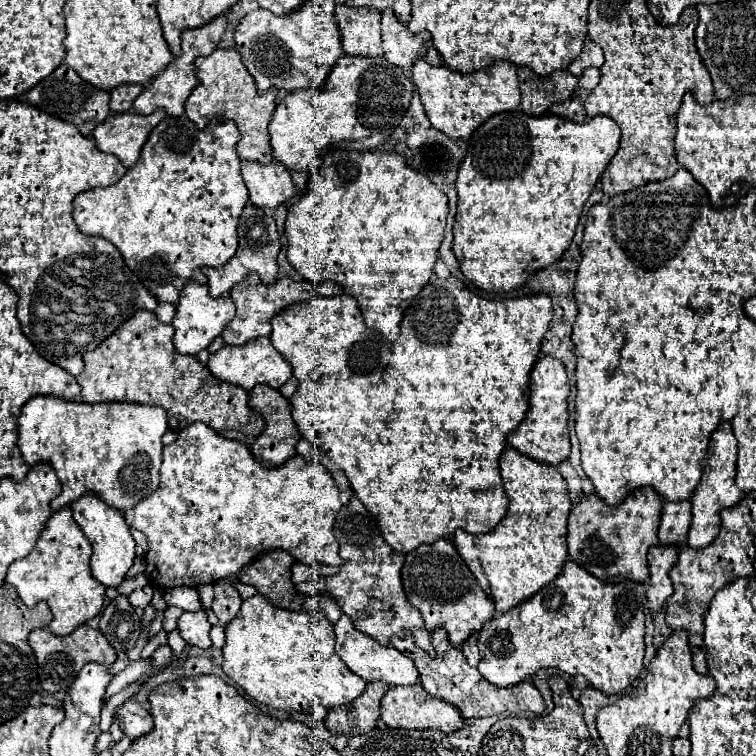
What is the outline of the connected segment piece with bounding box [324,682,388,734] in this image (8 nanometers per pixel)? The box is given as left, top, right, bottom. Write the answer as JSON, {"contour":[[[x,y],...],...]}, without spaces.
{"contour":[[[370,682],[354,702],[328,710],[326,728],[336,734],[368,734],[378,724],[380,700],[386,692],[388,684]]]}

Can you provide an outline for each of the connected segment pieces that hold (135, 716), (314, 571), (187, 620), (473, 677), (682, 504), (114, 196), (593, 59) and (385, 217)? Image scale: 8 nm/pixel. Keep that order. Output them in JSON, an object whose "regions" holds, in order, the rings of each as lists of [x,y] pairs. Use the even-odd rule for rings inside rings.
{"regions":[[[[128,698],[124,704],[120,704],[114,710],[114,722],[132,740],[152,730],[152,718],[148,710],[144,710],[136,698]]],[[[294,562],[292,564],[292,582],[298,584],[298,582],[306,582],[310,578],[316,578],[316,576],[322,576],[322,574],[328,574],[330,570],[326,570],[324,566],[310,566],[310,564],[304,564],[304,562]]],[[[200,610],[198,612],[184,612],[178,618],[178,630],[190,646],[198,646],[198,648],[210,648],[212,646],[210,622],[208,622],[206,614]]],[[[436,628],[434,640],[436,640],[436,656],[434,658],[428,656],[428,652],[424,652],[422,648],[418,648],[414,640],[392,638],[392,646],[396,650],[400,650],[402,654],[406,654],[416,664],[416,668],[420,672],[420,684],[424,686],[424,690],[436,698],[444,698],[450,704],[454,704],[460,710],[462,718],[486,718],[486,716],[494,716],[500,712],[540,714],[544,710],[544,698],[530,680],[524,680],[524,682],[508,686],[508,688],[490,684],[488,680],[484,680],[484,676],[478,672],[478,668],[472,668],[468,664],[462,648],[454,648],[448,642],[446,630]]],[[[688,500],[664,502],[660,532],[658,532],[660,544],[676,544],[676,546],[686,544],[686,532],[688,532],[690,518],[692,518],[692,512],[690,512]]],[[[166,116],[150,132],[138,162],[128,168],[114,186],[92,188],[74,198],[74,222],[84,234],[110,240],[146,288],[158,300],[174,304],[180,296],[180,288],[184,288],[188,280],[206,284],[206,276],[200,270],[202,266],[222,266],[238,248],[238,216],[248,202],[248,190],[244,188],[240,158],[236,154],[238,140],[240,132],[232,120],[216,120],[204,130],[198,130],[186,116]]],[[[588,38],[588,40],[584,42],[584,48],[582,48],[580,56],[568,66],[568,70],[570,70],[574,76],[580,76],[580,72],[582,72],[584,68],[588,68],[588,66],[596,66],[596,68],[600,68],[602,64],[604,64],[602,50]]],[[[336,150],[326,156],[318,172],[312,174],[306,192],[288,206],[284,226],[288,238],[288,262],[305,280],[316,284],[330,280],[340,284],[346,294],[358,300],[366,326],[380,332],[388,342],[394,342],[400,336],[404,308],[408,308],[412,296],[416,296],[430,280],[444,238],[446,216],[448,198],[444,192],[438,190],[428,176],[412,170],[396,152]]]]}

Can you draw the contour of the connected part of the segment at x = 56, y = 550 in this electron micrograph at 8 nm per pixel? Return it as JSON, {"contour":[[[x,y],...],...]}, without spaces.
{"contour":[[[66,506],[48,518],[32,552],[10,564],[6,582],[18,590],[20,598],[30,608],[44,600],[54,614],[50,632],[66,636],[78,624],[94,618],[106,600],[106,588],[90,572],[90,556],[92,546],[74,522],[72,510]]]}

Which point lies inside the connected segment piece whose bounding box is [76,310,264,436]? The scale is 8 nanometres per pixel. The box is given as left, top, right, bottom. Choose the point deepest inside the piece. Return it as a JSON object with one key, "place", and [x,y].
{"place":[139,363]}

